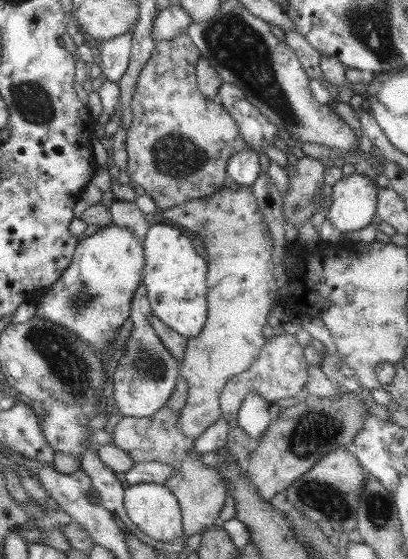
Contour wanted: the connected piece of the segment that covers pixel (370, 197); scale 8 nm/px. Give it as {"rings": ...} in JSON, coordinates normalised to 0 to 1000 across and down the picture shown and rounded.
{"rings":[[[870,308],[843,311],[809,333],[811,363],[799,392],[821,417],[868,420],[877,410],[922,395],[924,329]]]}

